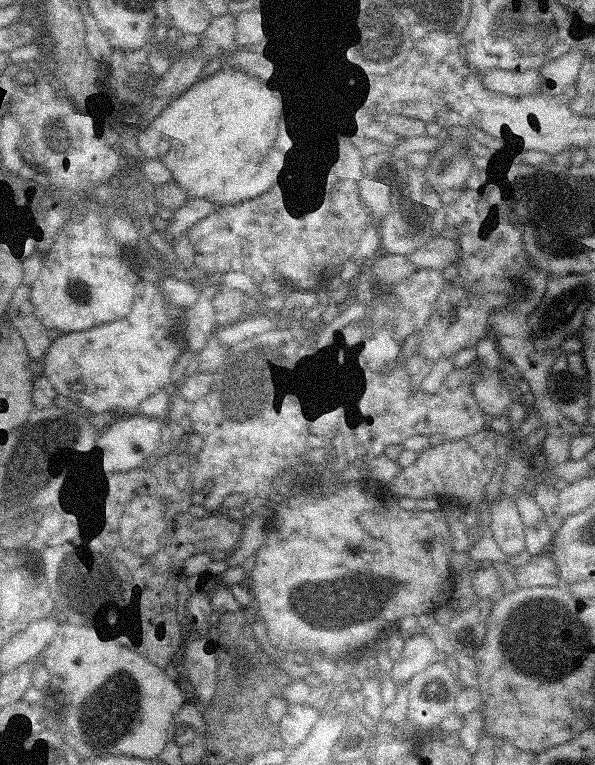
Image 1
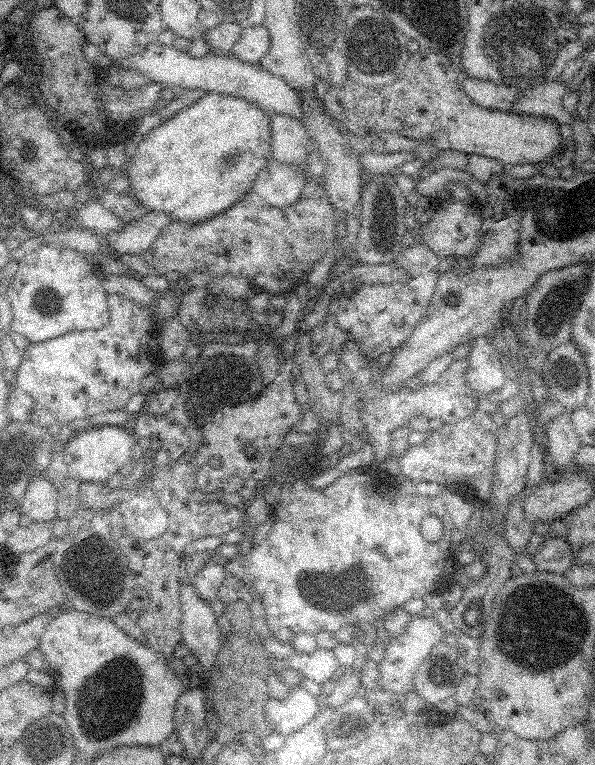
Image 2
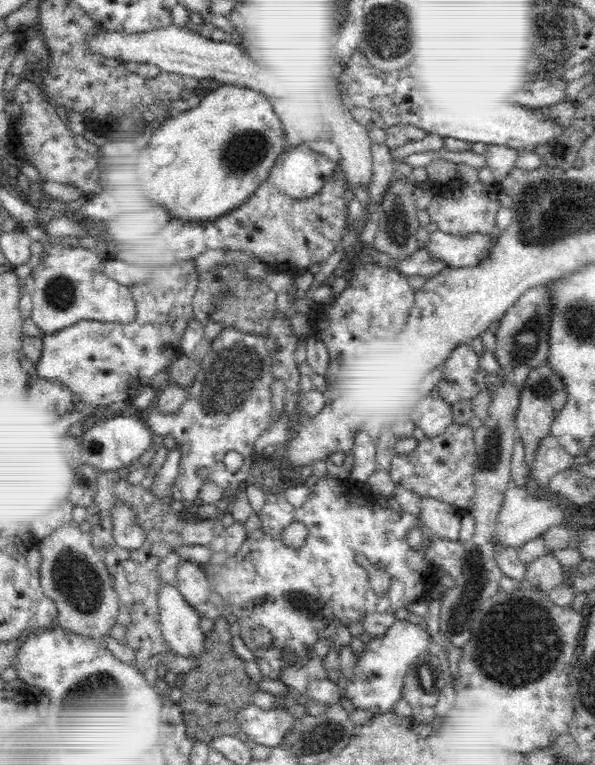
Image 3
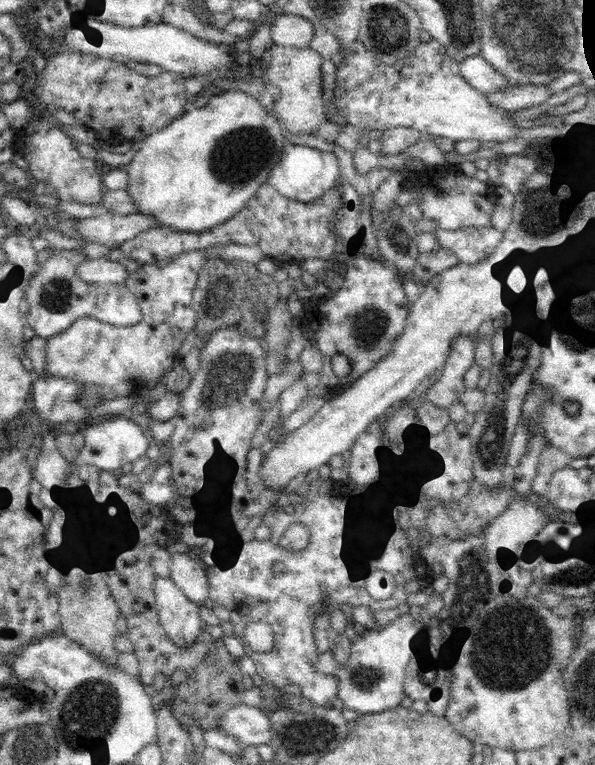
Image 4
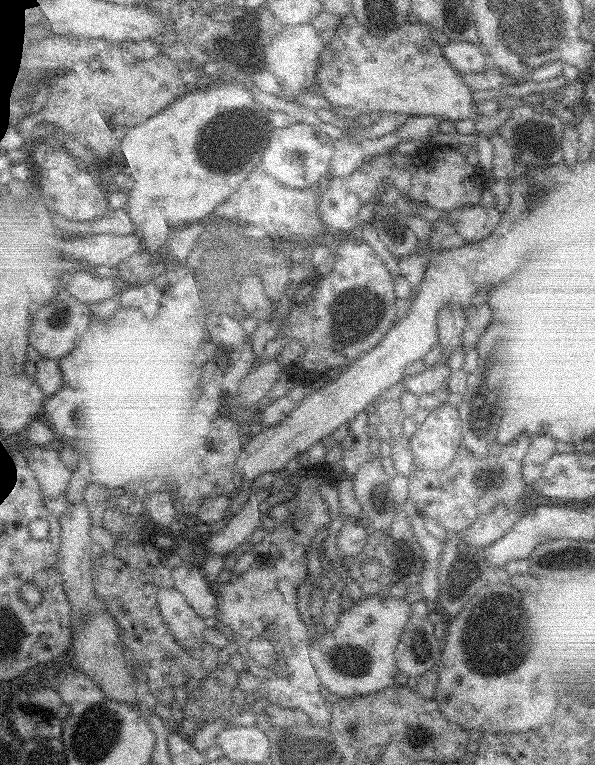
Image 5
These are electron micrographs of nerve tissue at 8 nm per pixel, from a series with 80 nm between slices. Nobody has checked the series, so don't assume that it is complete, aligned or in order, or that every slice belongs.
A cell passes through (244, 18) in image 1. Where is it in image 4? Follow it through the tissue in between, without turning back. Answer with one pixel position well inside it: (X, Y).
(290, 31)

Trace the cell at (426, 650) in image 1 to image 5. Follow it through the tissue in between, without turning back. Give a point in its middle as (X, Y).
(357, 659)

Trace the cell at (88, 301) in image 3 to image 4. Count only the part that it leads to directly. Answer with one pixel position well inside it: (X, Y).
(58, 296)

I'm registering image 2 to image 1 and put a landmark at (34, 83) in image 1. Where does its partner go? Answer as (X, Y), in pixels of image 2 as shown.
(31, 99)

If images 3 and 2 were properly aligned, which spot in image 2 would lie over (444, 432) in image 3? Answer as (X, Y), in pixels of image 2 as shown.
(460, 420)

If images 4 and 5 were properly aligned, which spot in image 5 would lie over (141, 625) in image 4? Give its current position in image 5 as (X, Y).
(149, 642)

